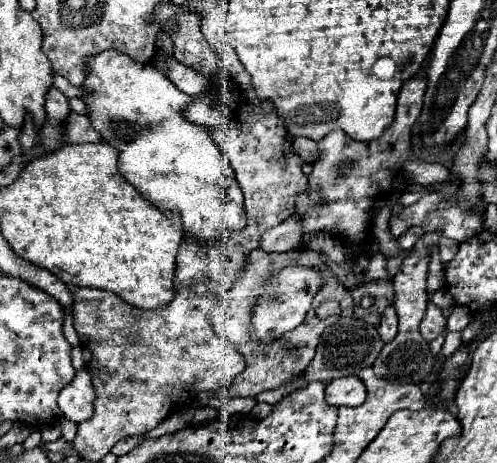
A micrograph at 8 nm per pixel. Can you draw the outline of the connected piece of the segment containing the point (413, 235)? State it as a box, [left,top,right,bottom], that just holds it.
[397,226,425,250]

